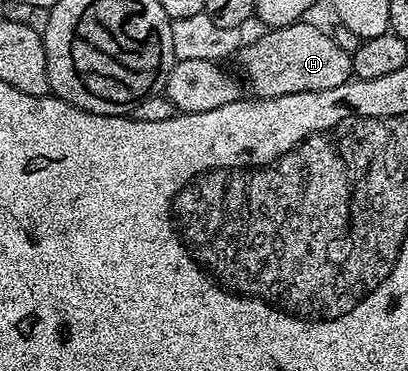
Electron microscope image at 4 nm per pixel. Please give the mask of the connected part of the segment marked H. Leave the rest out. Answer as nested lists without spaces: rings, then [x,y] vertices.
[[[306,23],[263,31],[263,36],[256,37],[237,53],[241,75],[255,97],[271,100],[288,94],[336,90],[336,86],[350,83],[354,76],[351,53],[340,50],[329,31]]]

